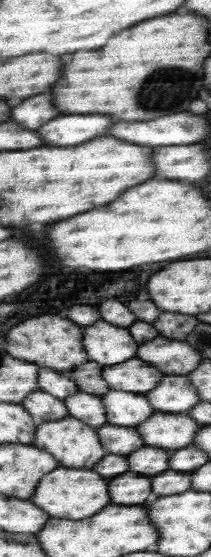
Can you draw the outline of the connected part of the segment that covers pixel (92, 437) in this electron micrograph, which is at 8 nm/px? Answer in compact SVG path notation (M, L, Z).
M73 417L41 423L41 427L37 427L37 443L33 445L61 459L59 463L63 467L91 469L105 457L105 447L101 445L97 431Z

